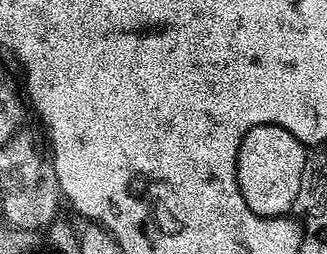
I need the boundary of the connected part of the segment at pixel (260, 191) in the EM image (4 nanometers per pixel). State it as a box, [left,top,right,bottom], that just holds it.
[237,124,308,217]

